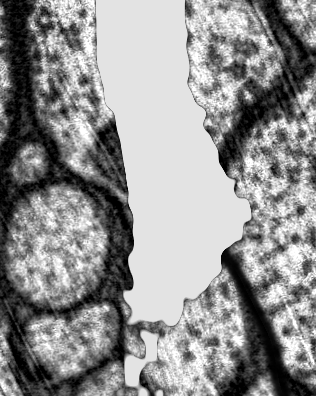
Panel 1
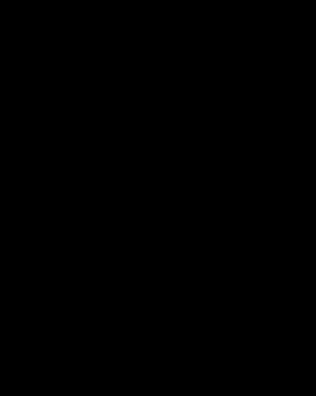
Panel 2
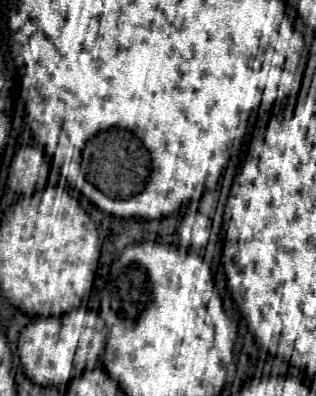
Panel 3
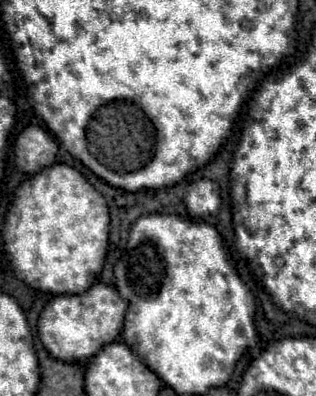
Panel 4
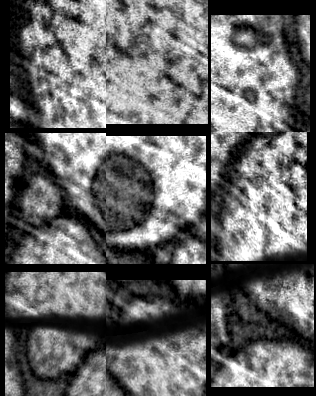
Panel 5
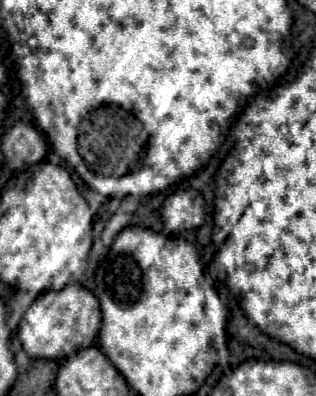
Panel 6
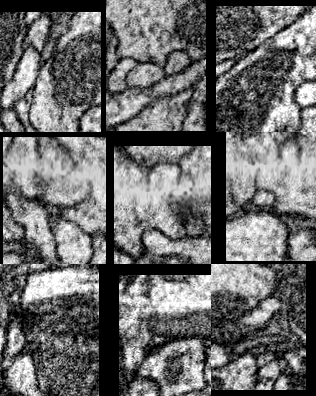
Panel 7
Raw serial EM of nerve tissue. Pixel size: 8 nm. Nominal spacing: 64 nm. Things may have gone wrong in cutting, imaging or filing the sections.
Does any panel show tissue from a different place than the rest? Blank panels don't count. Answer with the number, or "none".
7

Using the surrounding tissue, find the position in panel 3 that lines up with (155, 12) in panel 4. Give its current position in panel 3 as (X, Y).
(161, 43)

